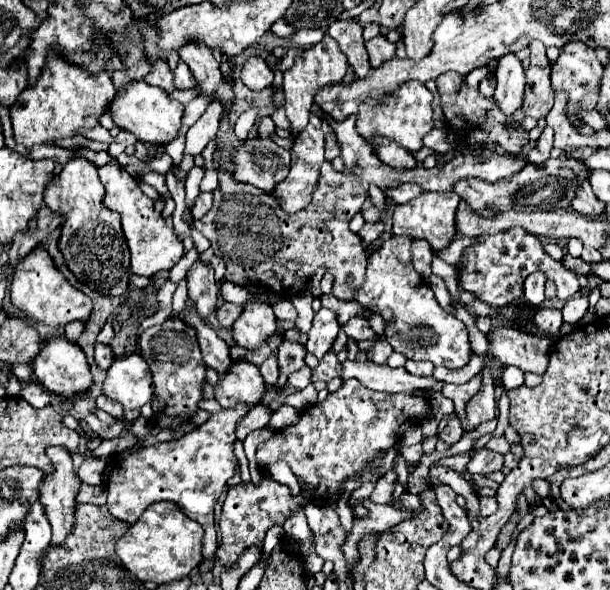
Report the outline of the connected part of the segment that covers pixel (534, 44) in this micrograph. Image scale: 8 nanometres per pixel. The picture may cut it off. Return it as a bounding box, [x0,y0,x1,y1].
[529,41,551,67]

